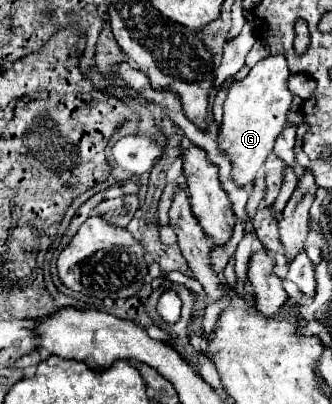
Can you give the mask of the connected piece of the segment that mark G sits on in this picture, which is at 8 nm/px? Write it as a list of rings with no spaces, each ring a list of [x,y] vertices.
[[[267,57],[259,61],[243,81],[233,83],[227,91],[217,143],[219,151],[231,161],[231,179],[237,187],[245,187],[255,181],[261,165],[273,151],[275,139],[287,123],[285,115],[293,99],[293,93],[287,87],[289,75],[285,57]]]

